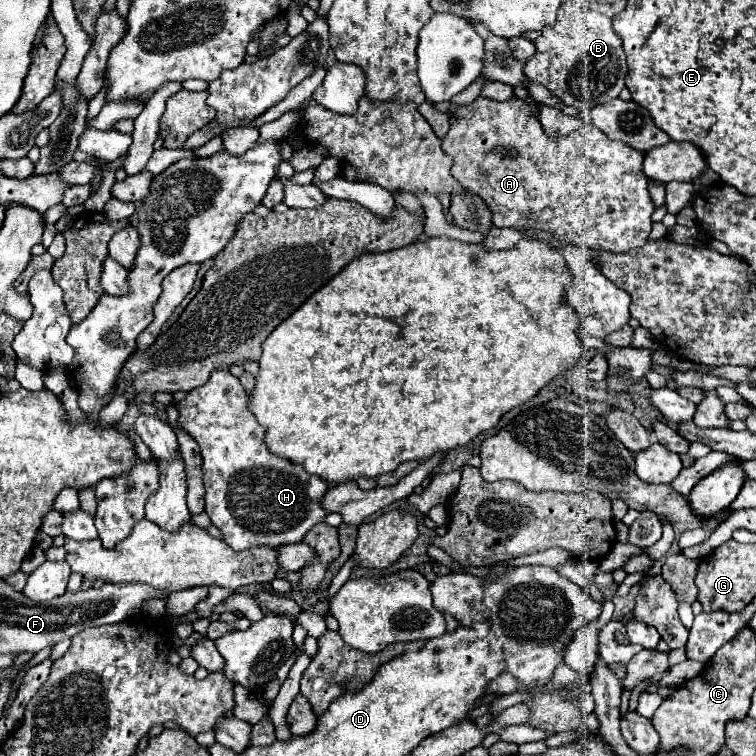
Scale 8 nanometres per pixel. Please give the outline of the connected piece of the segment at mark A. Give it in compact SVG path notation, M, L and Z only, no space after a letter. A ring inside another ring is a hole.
M478 98L468 106L441 102L435 107L450 116L450 130L442 140L442 148L454 160L452 176L486 202L494 226L540 228L566 238L570 244L588 246L592 250L628 252L646 244L656 206L648 194L648 178L642 172L642 152L636 152L628 144L608 140L606 134L590 122L584 122L568 136L550 138L534 116L536 106L520 98L504 102Z

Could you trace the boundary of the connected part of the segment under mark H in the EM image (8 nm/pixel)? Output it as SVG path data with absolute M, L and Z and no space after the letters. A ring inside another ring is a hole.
M228 370L214 372L208 384L190 390L188 396L178 402L178 412L178 422L182 424L182 428L200 444L206 490L204 510L210 516L212 524L222 532L224 542L228 542L234 550L244 550L252 546L278 548L284 544L298 544L312 526L326 518L324 508L320 508L320 496L324 496L328 486L322 478L304 472L300 464L278 458L266 448L266 428L262 428L256 416L252 416L240 380L234 378Z

